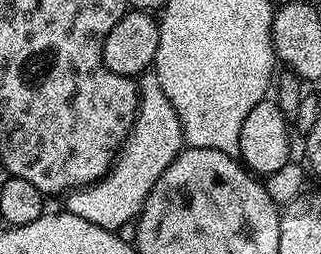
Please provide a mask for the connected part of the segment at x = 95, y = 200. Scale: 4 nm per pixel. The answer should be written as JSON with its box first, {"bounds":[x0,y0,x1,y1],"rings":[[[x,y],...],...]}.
{"bounds":[64,71,184,232],"rings":[[[154,71],[142,73],[137,85],[138,119],[135,120],[128,138],[122,143],[122,149],[119,150],[113,166],[101,180],[89,184],[87,188],[75,188],[64,196],[65,211],[109,232],[118,232],[125,224],[133,225],[137,221],[148,194],[152,194],[152,186],[160,182],[160,174],[164,174],[164,170],[172,166],[184,147],[180,118],[164,94]]]}

